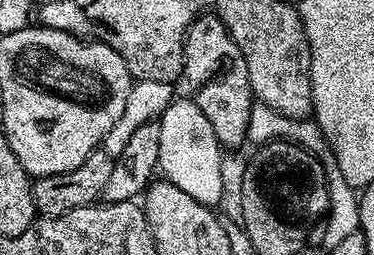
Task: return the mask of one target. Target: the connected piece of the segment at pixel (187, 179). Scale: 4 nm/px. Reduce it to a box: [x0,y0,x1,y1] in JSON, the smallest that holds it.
[159,97,222,208]

